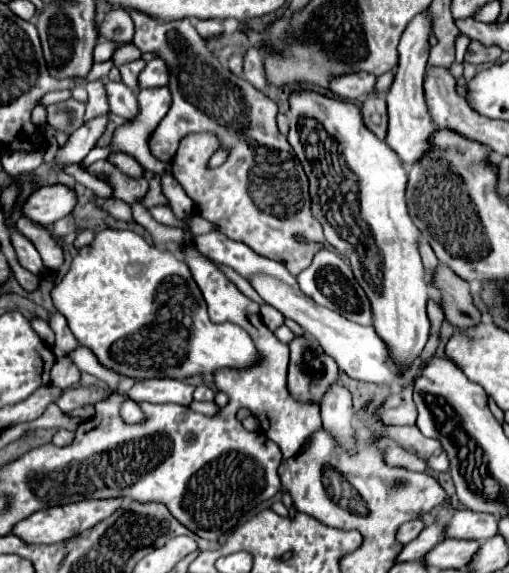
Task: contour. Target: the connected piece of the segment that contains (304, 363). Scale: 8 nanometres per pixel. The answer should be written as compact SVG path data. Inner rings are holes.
M304 338L290 342L290 366L288 366L288 392L298 402L322 404L324 394L336 384L340 370L336 362L322 352L320 344Z

